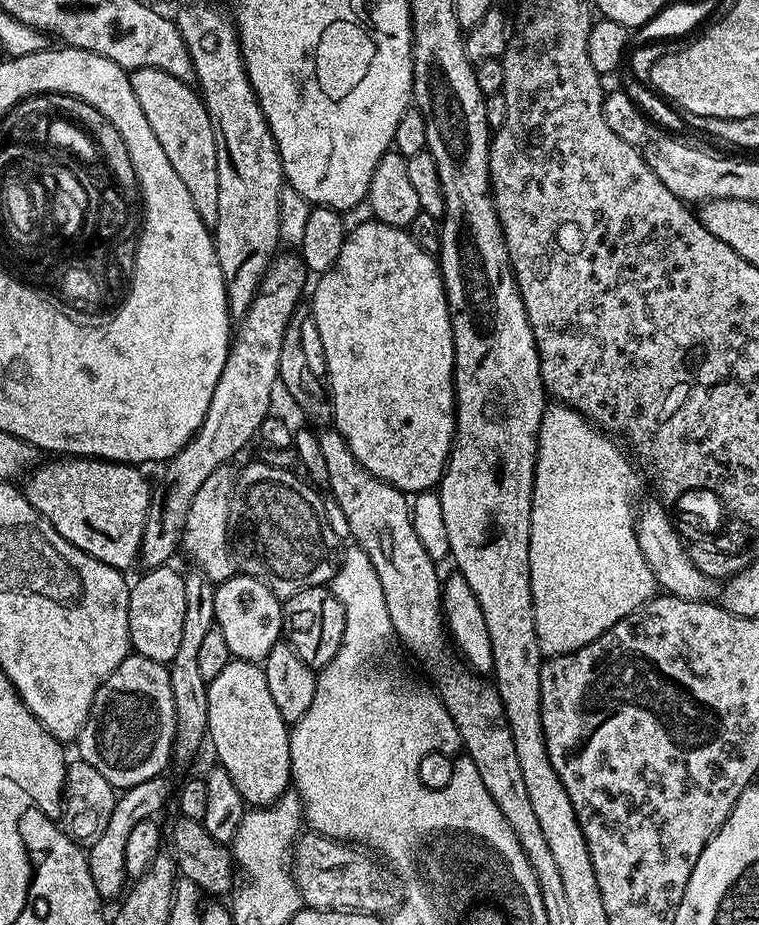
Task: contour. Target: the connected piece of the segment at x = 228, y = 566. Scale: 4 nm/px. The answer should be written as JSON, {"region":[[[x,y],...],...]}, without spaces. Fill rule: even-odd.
{"region":[[[225,466],[214,470],[198,494],[194,494],[194,502],[190,506],[190,514],[186,514],[186,526],[182,539],[183,555],[193,560],[195,567],[203,572],[209,580],[219,582],[237,575],[238,561],[234,555],[233,545],[228,544],[228,508],[234,504],[234,472]]]}

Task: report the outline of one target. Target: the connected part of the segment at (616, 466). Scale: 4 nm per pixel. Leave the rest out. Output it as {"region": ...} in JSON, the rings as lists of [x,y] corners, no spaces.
{"region":[[[552,402],[545,407],[544,417],[540,423],[540,433],[536,435],[536,476],[532,479],[532,513],[530,514],[530,550],[528,551],[528,557],[530,558],[530,582],[532,583],[532,601],[534,602],[534,622],[536,623],[536,633],[538,634],[538,646],[540,647],[540,653],[546,658],[565,656],[571,652],[577,652],[582,646],[586,646],[590,642],[594,642],[594,638],[606,634],[606,630],[610,630],[610,626],[614,626],[614,622],[618,622],[622,618],[626,618],[634,610],[638,610],[645,602],[657,595],[658,592],[656,576],[652,573],[652,567],[646,562],[646,558],[638,546],[638,538],[636,537],[636,513],[634,509],[641,499],[642,493],[640,493],[640,491],[644,488],[644,480],[640,477],[639,470],[632,465],[633,457],[629,455],[627,451],[624,453],[615,443],[619,444],[609,433],[597,428],[596,425],[593,424],[592,421],[586,419],[581,412],[575,412],[575,410],[569,408],[567,404]]]}

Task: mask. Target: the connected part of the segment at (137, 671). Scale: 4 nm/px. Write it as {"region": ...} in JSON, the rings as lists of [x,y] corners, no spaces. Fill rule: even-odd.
{"region":[[[130,654],[122,663],[114,669],[111,674],[105,678],[98,686],[98,690],[92,699],[92,709],[88,715],[88,721],[84,723],[84,728],[81,730],[78,737],[78,745],[80,744],[79,759],[84,760],[90,766],[94,766],[94,770],[98,770],[98,774],[102,774],[102,778],[106,778],[112,783],[113,788],[123,790],[138,786],[138,782],[146,782],[146,778],[154,778],[161,775],[165,771],[168,760],[173,759],[172,743],[176,737],[176,711],[174,710],[174,690],[170,690],[170,674],[168,673],[169,665],[159,664],[145,656]]]}

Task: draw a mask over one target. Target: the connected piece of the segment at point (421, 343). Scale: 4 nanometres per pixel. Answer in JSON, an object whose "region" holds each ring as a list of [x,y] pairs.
{"region":[[[369,219],[369,224],[360,224],[344,237],[342,254],[338,254],[338,262],[330,266],[330,270],[319,273],[316,289],[312,292],[312,308],[310,315],[318,326],[318,334],[322,334],[322,350],[328,367],[328,387],[332,401],[332,420],[335,431],[342,434],[346,446],[366,466],[370,474],[382,478],[394,485],[399,492],[417,494],[435,489],[448,464],[448,454],[452,451],[452,439],[456,433],[456,343],[452,337],[452,323],[448,309],[448,290],[440,277],[440,266],[437,257],[431,252],[422,250],[413,238],[411,231],[395,228],[389,224],[381,224],[379,220]]]}

